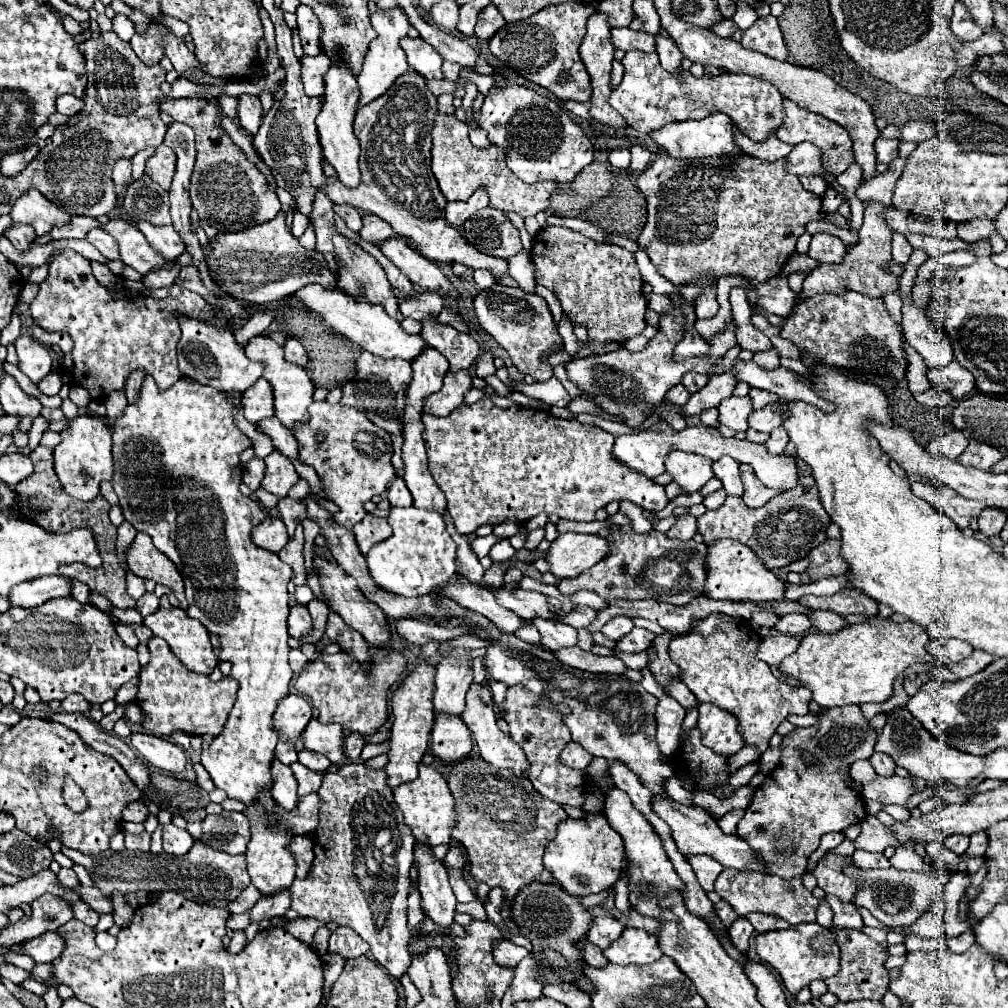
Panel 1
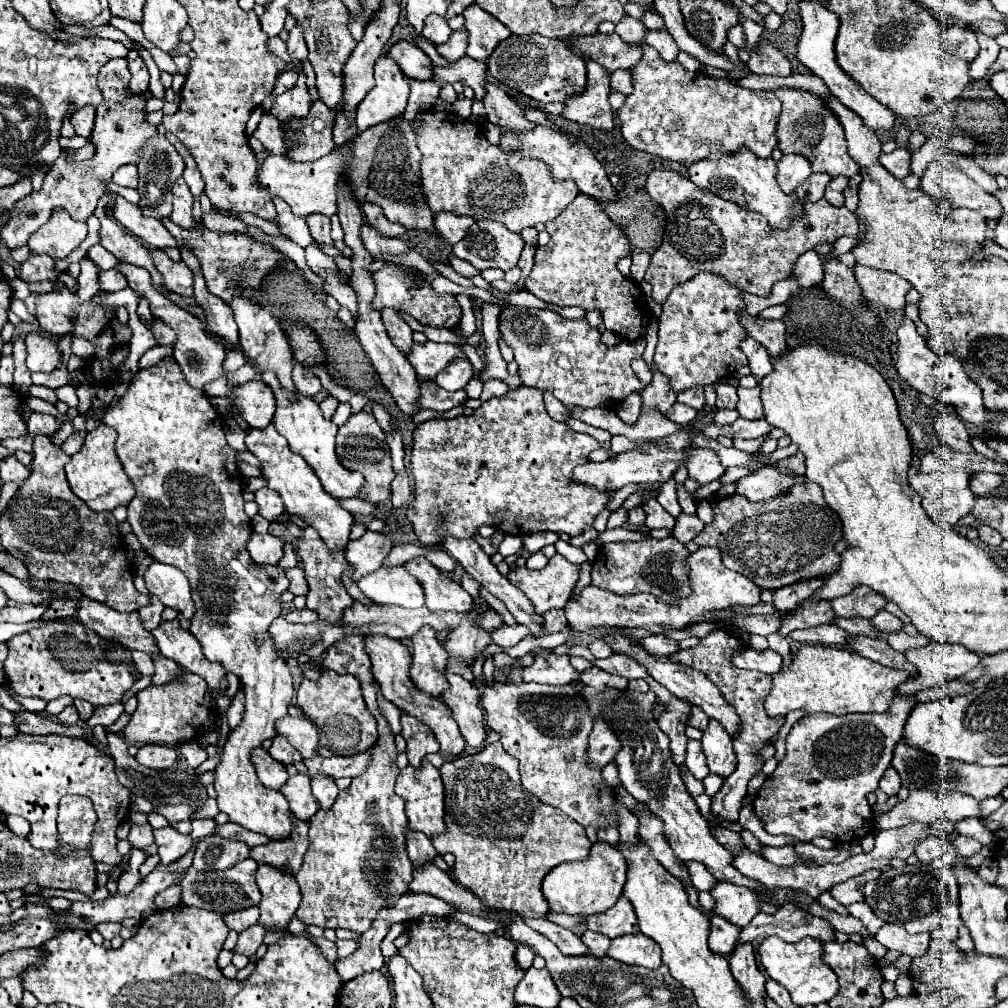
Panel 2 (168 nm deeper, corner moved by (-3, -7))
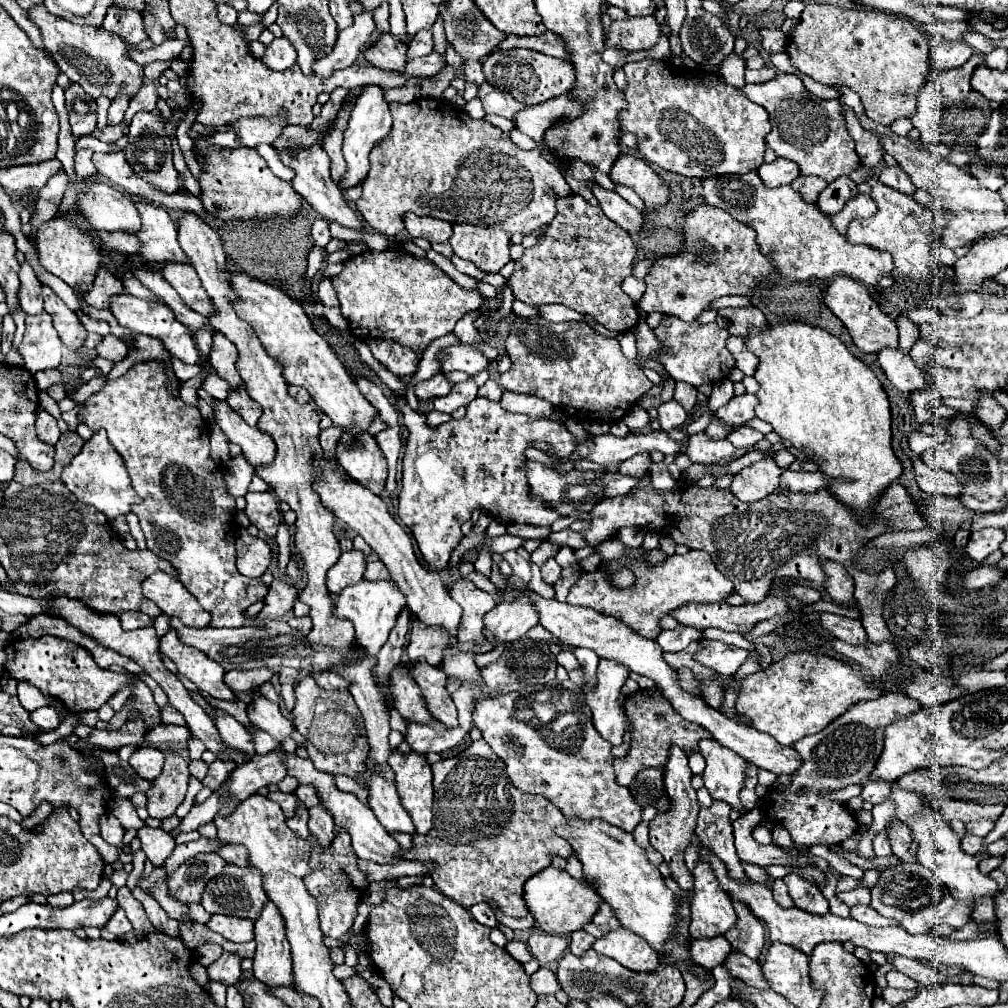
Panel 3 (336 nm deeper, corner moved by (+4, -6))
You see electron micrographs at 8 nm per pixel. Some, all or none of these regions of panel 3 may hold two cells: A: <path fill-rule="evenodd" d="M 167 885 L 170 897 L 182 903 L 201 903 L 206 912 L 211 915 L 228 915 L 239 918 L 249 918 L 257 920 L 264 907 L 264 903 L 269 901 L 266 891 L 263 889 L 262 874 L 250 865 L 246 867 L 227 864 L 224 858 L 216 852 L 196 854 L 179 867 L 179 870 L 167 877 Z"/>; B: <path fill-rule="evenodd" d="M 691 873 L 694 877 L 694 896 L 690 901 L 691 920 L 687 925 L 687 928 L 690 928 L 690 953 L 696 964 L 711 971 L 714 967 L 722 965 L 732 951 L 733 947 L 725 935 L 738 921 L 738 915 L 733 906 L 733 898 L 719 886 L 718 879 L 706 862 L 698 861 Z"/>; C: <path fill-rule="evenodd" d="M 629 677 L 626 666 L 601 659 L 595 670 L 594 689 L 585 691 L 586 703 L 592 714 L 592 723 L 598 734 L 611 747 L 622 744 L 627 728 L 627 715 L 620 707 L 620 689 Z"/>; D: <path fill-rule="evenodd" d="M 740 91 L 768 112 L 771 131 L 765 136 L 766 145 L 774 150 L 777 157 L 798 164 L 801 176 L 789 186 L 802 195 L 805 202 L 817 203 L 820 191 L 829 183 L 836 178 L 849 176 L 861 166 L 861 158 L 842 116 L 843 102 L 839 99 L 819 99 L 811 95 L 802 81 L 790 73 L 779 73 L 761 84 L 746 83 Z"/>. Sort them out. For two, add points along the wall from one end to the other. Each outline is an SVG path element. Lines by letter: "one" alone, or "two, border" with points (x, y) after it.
A: two, border (227, 864), (219, 874), (214, 876), (203, 887), (200, 895), (201, 902)
B: two, border (724, 935), (718, 934), (711, 937), (690, 939)
C: one
D: two, border (801, 175), (815, 174), (829, 182)

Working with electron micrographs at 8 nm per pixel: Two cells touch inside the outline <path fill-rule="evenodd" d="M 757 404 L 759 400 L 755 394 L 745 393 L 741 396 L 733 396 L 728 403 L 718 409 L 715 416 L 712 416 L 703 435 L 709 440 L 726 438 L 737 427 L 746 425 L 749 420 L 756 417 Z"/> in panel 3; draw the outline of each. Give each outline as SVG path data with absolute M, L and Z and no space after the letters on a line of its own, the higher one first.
M745 393L741 396L733 396L728 403L718 409L716 416L733 426L742 427L756 417L757 404L759 400L755 394Z
M712 416L708 428L703 431L703 435L709 440L718 440L723 439L728 436L728 434L733 433L733 430L736 430L737 426L733 426L730 423L726 423L725 420L717 418L717 416Z

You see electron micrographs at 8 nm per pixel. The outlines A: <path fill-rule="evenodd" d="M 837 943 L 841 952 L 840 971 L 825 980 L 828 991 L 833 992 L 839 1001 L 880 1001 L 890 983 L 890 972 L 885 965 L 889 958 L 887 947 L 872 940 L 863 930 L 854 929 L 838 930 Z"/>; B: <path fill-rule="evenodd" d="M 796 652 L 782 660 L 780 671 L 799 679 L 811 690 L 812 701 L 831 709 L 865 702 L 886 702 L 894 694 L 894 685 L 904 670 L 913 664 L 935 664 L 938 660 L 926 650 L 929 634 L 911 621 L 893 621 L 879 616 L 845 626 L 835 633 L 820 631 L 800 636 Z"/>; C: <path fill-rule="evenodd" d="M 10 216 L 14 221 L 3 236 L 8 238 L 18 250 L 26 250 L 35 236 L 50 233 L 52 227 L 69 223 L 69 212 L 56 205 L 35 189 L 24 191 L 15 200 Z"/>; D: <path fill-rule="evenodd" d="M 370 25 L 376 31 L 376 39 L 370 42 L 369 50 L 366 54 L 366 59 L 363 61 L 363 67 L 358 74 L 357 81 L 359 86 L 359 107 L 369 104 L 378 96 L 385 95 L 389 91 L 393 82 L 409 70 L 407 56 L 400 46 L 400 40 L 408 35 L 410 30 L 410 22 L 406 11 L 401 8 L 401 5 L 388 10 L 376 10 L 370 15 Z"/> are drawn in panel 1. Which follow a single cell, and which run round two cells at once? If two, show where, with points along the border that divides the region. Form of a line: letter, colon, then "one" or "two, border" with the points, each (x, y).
A: one
B: one
C: two, border (14, 221), (28, 223), (37, 234)
D: one

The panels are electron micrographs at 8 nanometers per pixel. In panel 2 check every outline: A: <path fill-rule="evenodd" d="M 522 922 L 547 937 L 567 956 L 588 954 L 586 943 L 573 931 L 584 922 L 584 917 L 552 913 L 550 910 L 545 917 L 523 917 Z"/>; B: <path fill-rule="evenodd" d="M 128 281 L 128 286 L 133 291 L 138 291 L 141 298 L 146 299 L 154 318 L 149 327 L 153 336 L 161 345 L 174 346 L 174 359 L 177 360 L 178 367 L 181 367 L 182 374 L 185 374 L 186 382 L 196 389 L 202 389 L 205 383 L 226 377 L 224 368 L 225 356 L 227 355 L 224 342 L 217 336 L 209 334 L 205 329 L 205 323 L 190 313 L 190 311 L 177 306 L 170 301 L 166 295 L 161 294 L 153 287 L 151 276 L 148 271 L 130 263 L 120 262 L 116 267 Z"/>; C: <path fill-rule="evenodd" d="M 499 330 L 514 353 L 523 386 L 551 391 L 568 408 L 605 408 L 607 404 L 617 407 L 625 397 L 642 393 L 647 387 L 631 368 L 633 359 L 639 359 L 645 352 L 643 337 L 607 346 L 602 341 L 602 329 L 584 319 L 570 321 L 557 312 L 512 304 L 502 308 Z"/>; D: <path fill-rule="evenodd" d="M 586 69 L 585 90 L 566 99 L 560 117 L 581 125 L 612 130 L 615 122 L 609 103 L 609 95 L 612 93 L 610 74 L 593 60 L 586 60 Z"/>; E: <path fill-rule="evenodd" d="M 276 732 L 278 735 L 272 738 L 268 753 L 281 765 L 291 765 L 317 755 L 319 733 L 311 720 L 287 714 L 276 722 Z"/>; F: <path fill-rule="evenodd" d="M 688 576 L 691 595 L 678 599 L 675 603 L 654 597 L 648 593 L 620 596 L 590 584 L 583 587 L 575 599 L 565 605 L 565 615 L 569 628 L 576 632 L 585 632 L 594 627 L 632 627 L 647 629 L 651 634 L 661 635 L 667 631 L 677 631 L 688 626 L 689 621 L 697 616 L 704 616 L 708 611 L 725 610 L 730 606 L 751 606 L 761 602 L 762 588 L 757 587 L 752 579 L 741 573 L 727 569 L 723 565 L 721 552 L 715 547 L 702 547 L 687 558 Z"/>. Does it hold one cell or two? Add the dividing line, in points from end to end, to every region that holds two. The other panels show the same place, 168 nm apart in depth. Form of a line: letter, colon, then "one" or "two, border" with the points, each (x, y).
A: two, border (545, 917), (559, 925), (572, 930)
B: two, border (154, 319), (161, 320), (174, 332), (174, 345)
C: one
D: one
E: two, border (278, 735), (284, 736), (303, 758)
F: one

